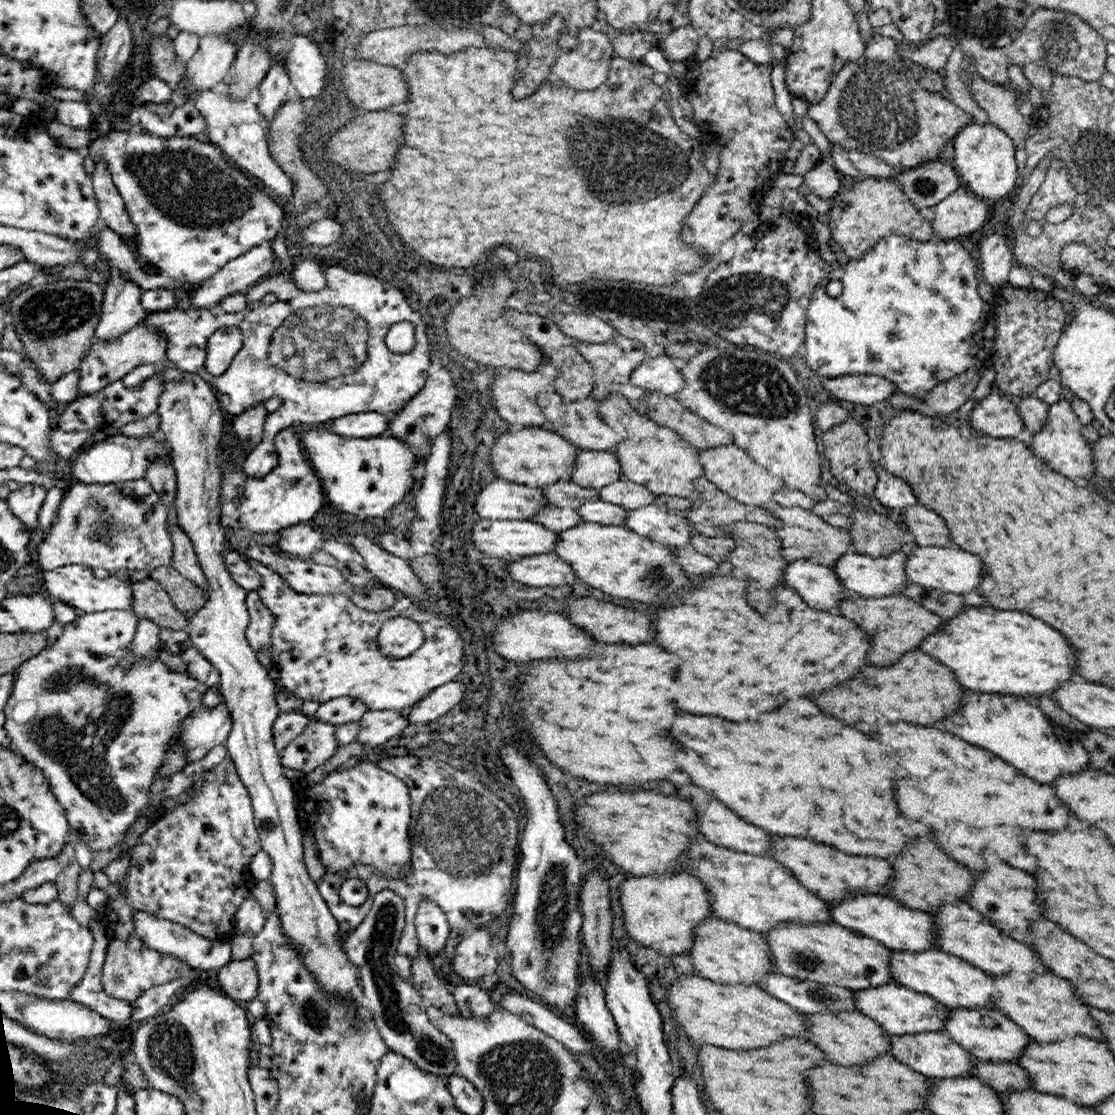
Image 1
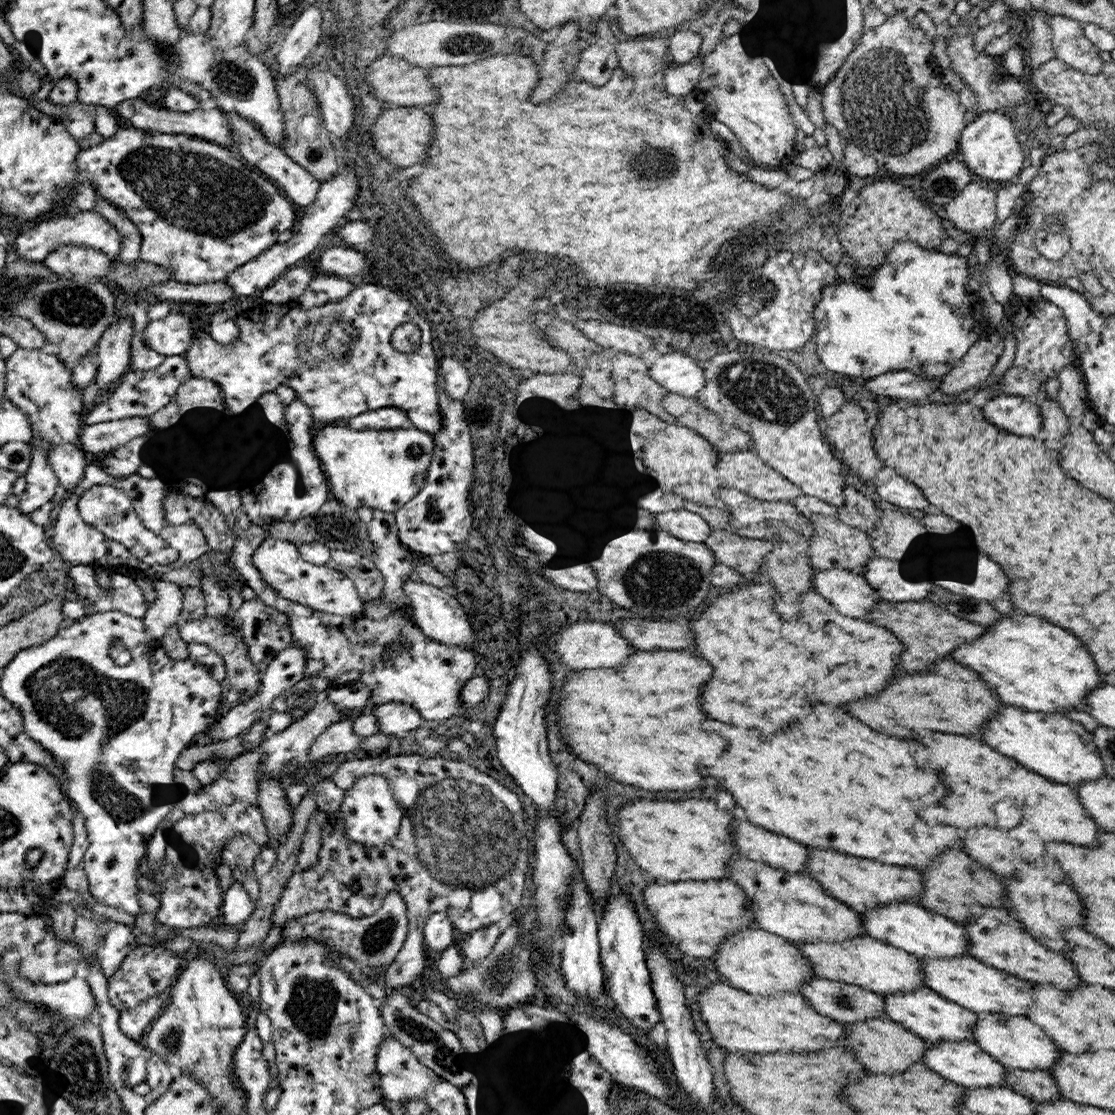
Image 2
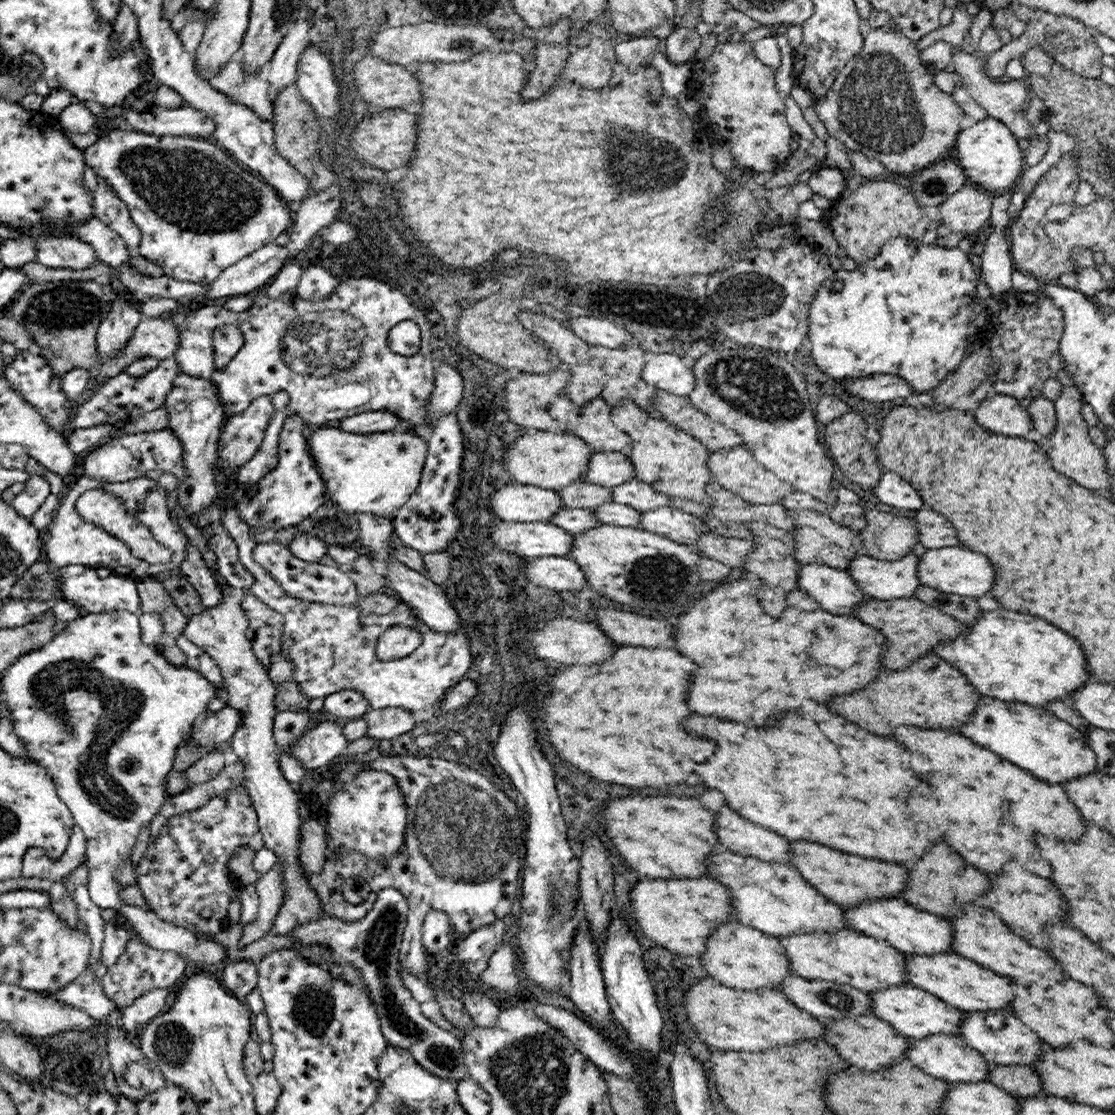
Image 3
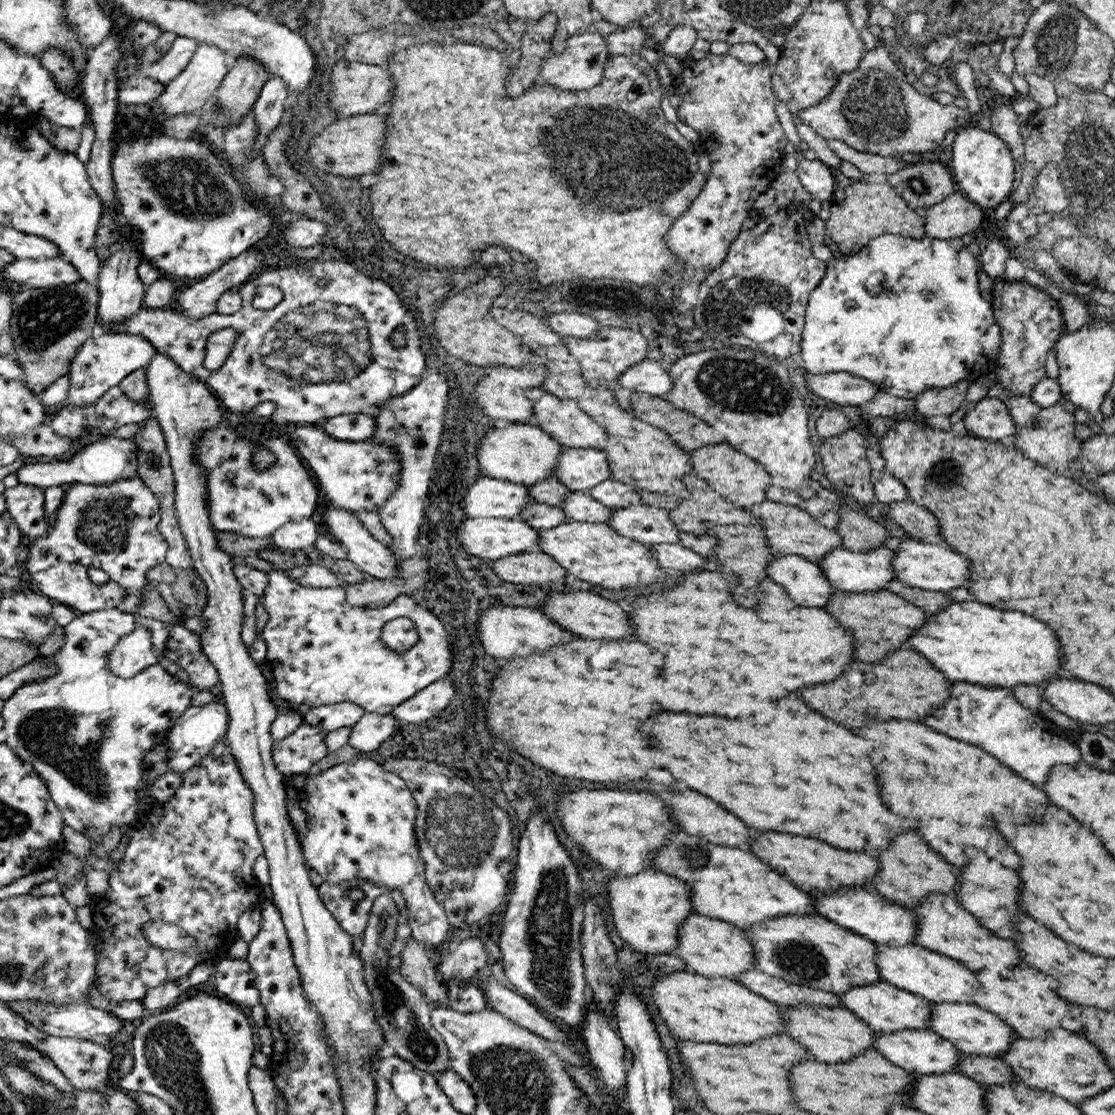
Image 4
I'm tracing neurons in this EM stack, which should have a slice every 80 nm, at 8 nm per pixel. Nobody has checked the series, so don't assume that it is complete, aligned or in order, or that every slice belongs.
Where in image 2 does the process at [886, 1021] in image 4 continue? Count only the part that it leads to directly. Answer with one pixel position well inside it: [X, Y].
[932, 1018]

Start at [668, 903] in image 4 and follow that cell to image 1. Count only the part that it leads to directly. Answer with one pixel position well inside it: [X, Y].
[662, 911]

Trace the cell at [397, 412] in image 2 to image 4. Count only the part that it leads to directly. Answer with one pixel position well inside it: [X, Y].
[358, 427]

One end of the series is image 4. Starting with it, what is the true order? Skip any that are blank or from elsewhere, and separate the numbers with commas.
4, 1, 3, 2

